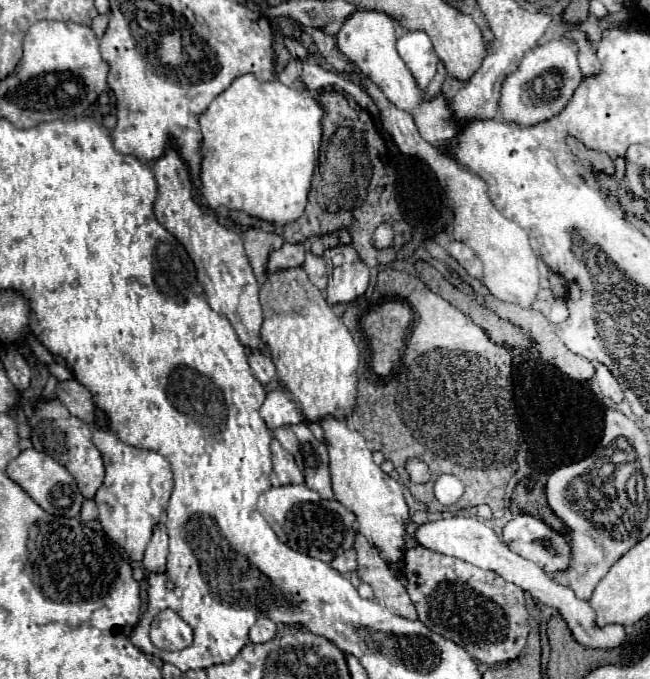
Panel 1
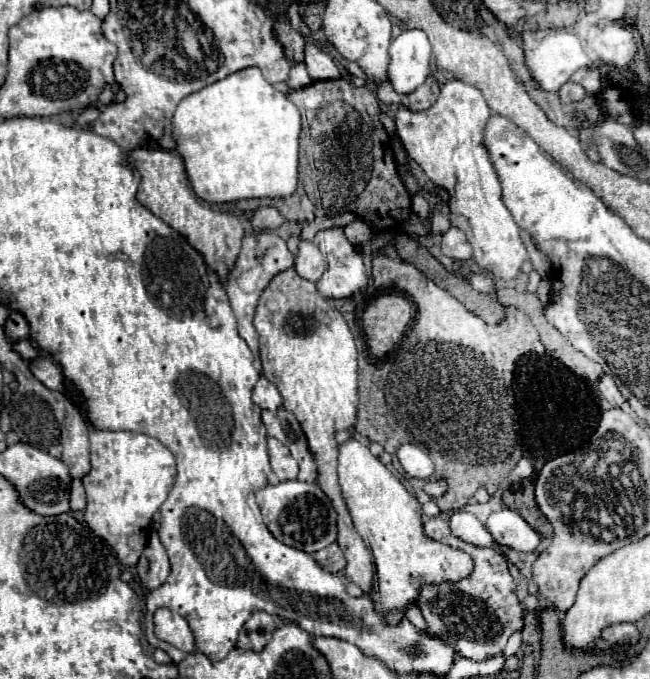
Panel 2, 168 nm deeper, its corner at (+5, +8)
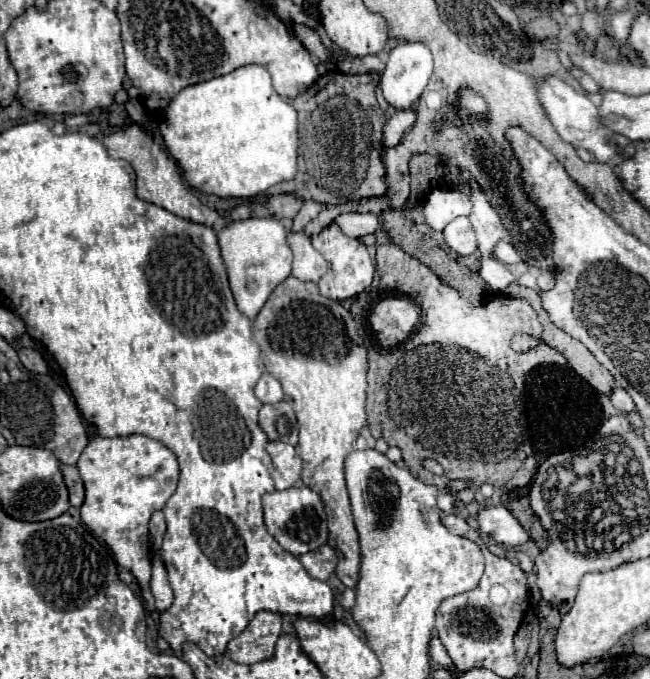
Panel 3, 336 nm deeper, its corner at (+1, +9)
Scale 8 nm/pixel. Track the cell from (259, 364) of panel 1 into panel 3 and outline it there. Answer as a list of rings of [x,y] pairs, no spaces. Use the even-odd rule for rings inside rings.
[[[254,216],[226,224],[216,232],[216,236],[238,310],[246,314],[250,320],[254,320],[264,302],[268,300],[268,296],[272,294],[272,290],[290,276],[292,252],[286,244],[286,228],[282,220],[274,216],[268,218]]]

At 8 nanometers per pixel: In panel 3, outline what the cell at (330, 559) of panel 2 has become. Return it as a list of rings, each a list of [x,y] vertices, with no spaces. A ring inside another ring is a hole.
[[[324,544],[320,546],[318,550],[312,550],[312,552],[306,552],[300,556],[300,562],[302,566],[306,568],[306,572],[312,576],[312,578],[318,578],[318,580],[328,580],[328,576],[334,572],[336,568],[336,552]]]

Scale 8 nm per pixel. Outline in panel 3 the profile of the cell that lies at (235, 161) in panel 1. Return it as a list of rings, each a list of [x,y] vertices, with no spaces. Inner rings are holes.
[[[248,64],[230,74],[182,88],[166,106],[160,132],[170,156],[180,164],[184,178],[196,190],[222,198],[252,198],[270,186],[296,176],[300,121],[290,102],[282,100],[272,88],[264,66]]]

